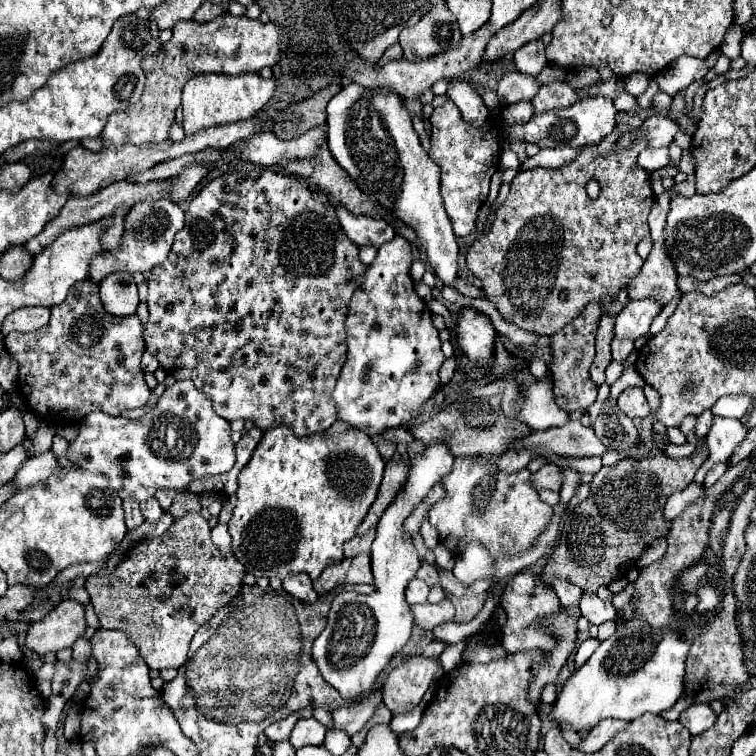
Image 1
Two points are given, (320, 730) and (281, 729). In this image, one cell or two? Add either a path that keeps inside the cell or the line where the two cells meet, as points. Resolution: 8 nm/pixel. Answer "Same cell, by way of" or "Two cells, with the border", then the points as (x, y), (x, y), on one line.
Two cells, with the border (289, 739), (292, 729), (294, 729), (299, 719)

